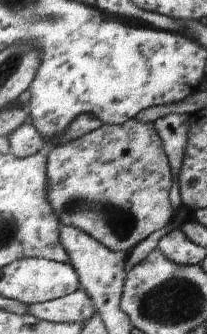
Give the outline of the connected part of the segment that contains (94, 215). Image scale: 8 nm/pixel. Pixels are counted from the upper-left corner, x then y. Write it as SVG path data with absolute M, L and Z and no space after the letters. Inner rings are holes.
M130 119L124 124L119 125L107 125L103 124L100 128L96 128L92 132L88 132L86 136L80 136L76 140L70 142L68 139L55 144L47 149L46 158L46 178L48 178L48 202L52 206L52 210L55 210L56 218L60 225L74 226L74 228L82 229L88 236L95 238L100 244L106 246L114 252L126 252L129 253L132 249L142 240L145 240L158 228L167 228L174 218L174 210L172 210L172 204L170 204L170 188L172 188L172 175L170 163L168 162L168 156L162 146L160 136L156 132L154 123L152 122L138 122L138 120Z

